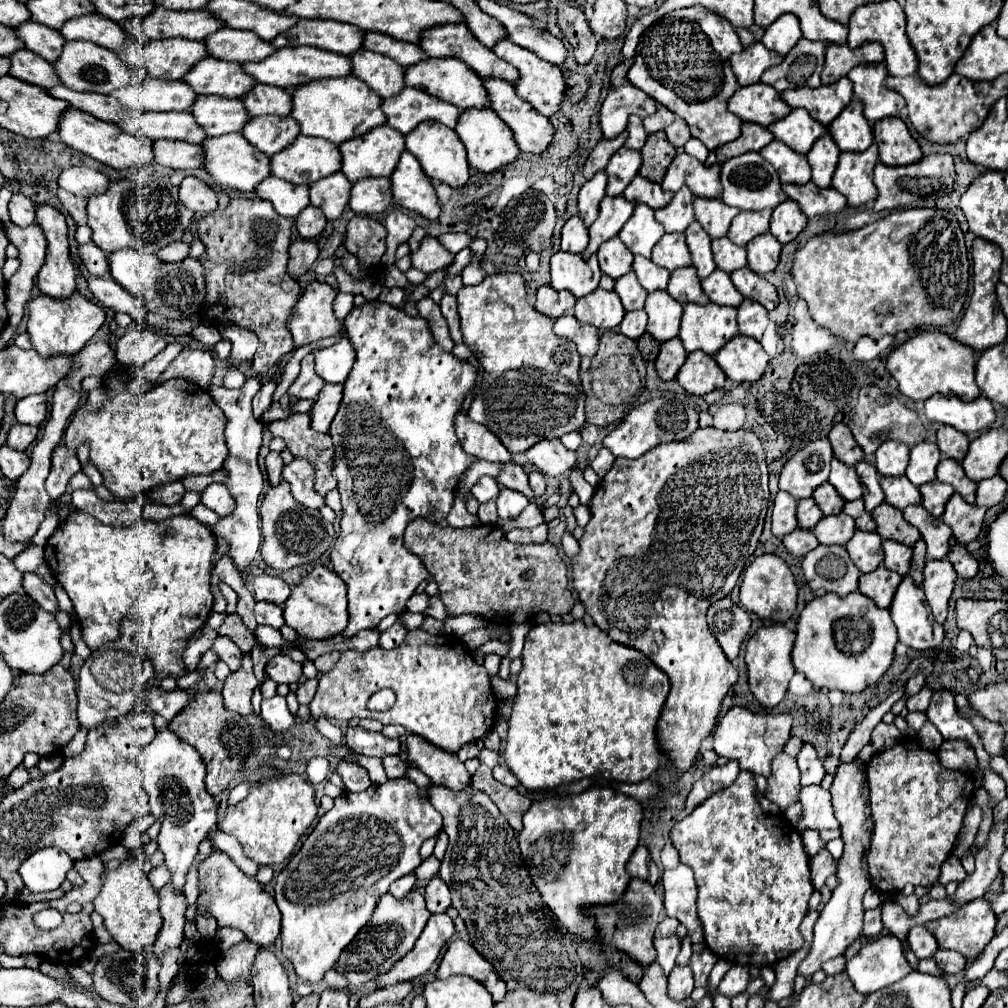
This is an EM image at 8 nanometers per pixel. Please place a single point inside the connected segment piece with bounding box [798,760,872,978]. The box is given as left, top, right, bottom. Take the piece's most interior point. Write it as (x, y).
(840, 923)

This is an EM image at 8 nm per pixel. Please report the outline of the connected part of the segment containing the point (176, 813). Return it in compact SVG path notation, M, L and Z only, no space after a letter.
M168 728L160 730L144 750L144 788L150 798L150 814L162 820L158 846L164 852L166 866L172 870L172 884L180 892L198 844L216 824L216 804L204 786L204 776L206 768L200 754L192 746L182 744Z

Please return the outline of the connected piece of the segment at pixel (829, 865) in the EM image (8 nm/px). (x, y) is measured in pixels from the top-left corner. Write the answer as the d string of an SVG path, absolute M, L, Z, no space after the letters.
M822 850L818 856L814 856L810 860L810 870L812 870L812 884L814 888L822 888L826 878L836 874L836 868L838 868L838 860L832 858L832 854L828 850Z

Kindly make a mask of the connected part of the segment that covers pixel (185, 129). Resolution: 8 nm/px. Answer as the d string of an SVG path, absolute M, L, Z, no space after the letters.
M146 112L138 120L120 124L122 130L132 134L142 134L152 140L168 138L192 144L202 144L208 138L204 128L198 126L190 112Z

